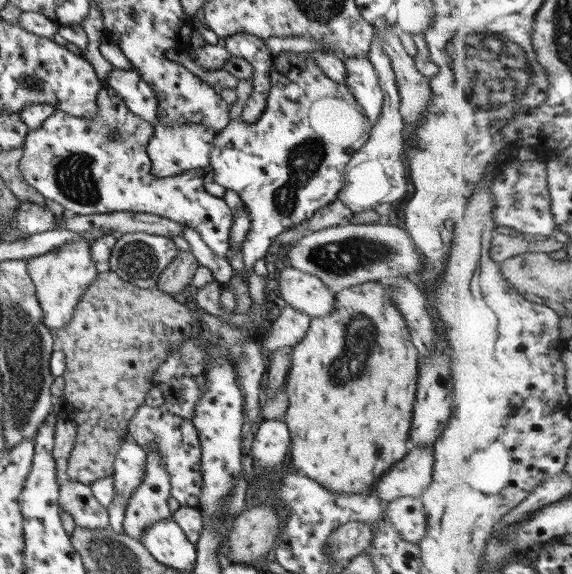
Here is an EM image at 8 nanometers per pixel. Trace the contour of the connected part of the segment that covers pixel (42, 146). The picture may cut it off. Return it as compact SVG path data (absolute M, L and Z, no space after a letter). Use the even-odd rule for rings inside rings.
M104 84L98 91L95 102L98 104L98 114L94 119L76 118L61 110L55 110L38 128L25 134L22 156L17 164L22 178L45 200L60 204L66 213L80 216L109 212L153 214L193 228L214 256L227 256L232 212L220 197L214 197L204 191L204 171L188 169L176 176L154 178L149 173L151 162L146 152L153 126L132 114L120 96Z

